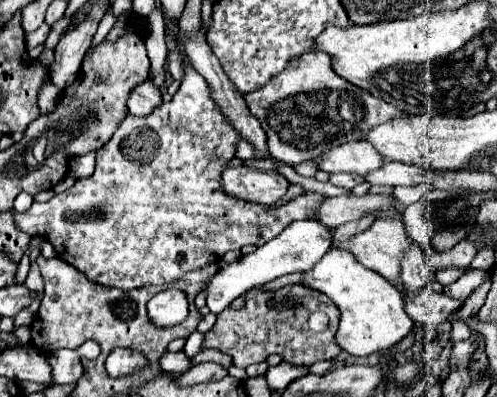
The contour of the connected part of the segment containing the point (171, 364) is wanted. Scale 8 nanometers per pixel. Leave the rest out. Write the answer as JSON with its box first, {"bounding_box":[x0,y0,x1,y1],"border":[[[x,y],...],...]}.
{"bounding_box":[160,351,192,375],"border":[[[178,351],[178,353],[164,353],[162,359],[160,359],[160,367],[162,367],[162,371],[166,371],[166,373],[182,375],[182,373],[190,371],[192,359],[190,359],[184,351]]]}

